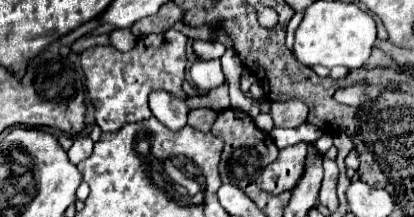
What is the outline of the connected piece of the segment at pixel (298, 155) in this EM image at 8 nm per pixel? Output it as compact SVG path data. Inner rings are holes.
M294 144L280 150L278 158L268 164L268 168L260 174L260 188L270 194L280 194L284 190L292 190L302 176L306 158L306 144Z

